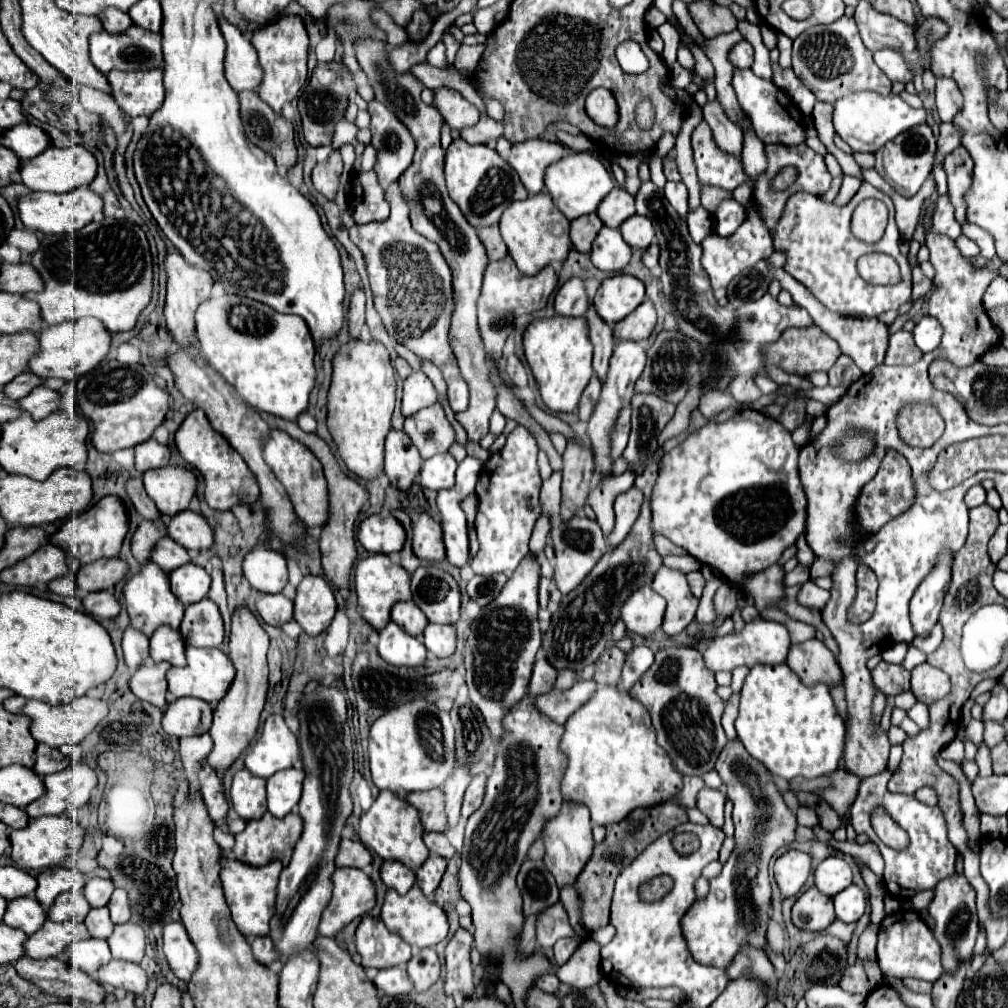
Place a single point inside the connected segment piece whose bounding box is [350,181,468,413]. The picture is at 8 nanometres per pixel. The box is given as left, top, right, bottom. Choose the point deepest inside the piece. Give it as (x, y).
(412, 286)

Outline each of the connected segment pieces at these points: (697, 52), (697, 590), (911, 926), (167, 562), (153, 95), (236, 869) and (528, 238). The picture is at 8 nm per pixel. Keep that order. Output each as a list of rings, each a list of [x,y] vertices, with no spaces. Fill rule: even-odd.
[[[697,45],[691,47],[690,51],[696,61],[696,73],[704,80],[714,82],[715,70],[711,61],[707,58],[704,52]]]
[[[692,571],[692,573],[688,573],[686,577],[688,577],[688,585],[690,585],[692,593],[694,593],[696,597],[700,597],[702,587],[704,587],[704,577],[702,577],[702,573],[700,573],[700,571]]]
[[[896,911],[882,919],[880,933],[878,933],[878,965],[886,977],[896,979],[922,979],[934,983],[942,973],[940,967],[940,945],[932,935],[932,929],[922,921],[916,911]]]
[[[164,537],[152,551],[152,561],[164,571],[170,573],[186,563],[190,563],[190,555],[184,547],[180,547],[174,539]]]
[[[112,69],[108,75],[114,101],[130,115],[152,115],[162,107],[164,101],[164,85],[162,85],[162,69],[152,71],[116,71]]]
[[[228,859],[220,871],[220,881],[224,887],[224,897],[226,903],[232,911],[232,921],[240,929],[242,935],[268,935],[270,927],[270,917],[274,915],[276,907],[276,887],[278,887],[278,877],[282,871],[282,863],[276,859],[264,867],[252,867],[244,865],[236,859]]]
[[[544,193],[530,195],[524,201],[514,201],[512,205],[506,207],[506,211],[500,217],[502,239],[508,245],[510,257],[516,261],[518,269],[524,275],[536,275],[550,261],[564,261],[568,257],[570,251],[568,229],[570,229],[570,221],[558,211],[550,195]]]

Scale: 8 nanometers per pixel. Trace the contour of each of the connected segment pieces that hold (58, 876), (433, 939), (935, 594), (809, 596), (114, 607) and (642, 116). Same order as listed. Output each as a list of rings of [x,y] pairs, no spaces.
[[[56,867],[56,869],[46,869],[38,875],[38,889],[36,889],[36,899],[44,909],[48,909],[54,899],[70,889],[82,889],[86,883],[84,875],[78,873],[76,869],[66,869],[66,867]]]
[[[416,885],[406,895],[398,895],[394,889],[390,889],[386,893],[380,917],[392,933],[400,935],[408,945],[414,945],[414,947],[434,947],[448,935],[446,913],[434,901],[424,899],[420,887]]]
[[[940,555],[932,573],[922,581],[910,599],[910,619],[916,637],[928,637],[938,621],[938,613],[942,609],[942,601],[946,595],[946,587],[950,583],[952,573],[952,555]]]
[[[813,580],[804,583],[797,595],[797,602],[812,610],[822,610],[828,600],[830,592],[818,587]]]
[[[96,591],[96,593],[88,593],[84,599],[84,609],[88,615],[92,617],[106,617],[106,619],[114,619],[120,613],[120,605],[116,601],[116,597],[110,591]]]
[[[648,99],[638,107],[638,125],[644,129],[652,127],[652,103]]]

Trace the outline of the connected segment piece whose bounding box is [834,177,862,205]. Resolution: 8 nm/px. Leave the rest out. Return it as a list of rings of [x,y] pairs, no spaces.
[[[844,177],[842,187],[840,187],[840,193],[836,195],[834,203],[840,203],[840,205],[848,203],[848,199],[852,199],[852,195],[858,191],[860,183],[862,183],[862,181],[860,181],[860,179],[856,179],[856,177]]]

